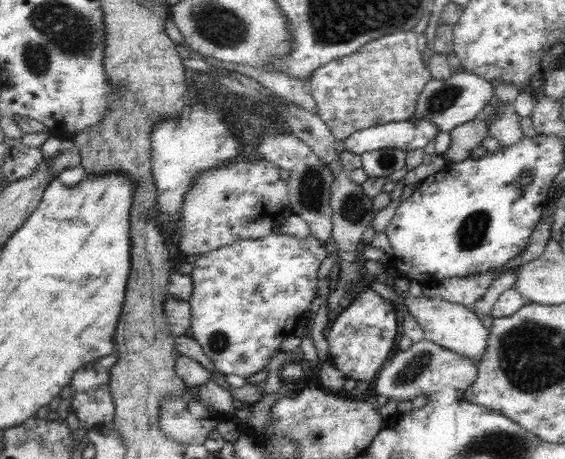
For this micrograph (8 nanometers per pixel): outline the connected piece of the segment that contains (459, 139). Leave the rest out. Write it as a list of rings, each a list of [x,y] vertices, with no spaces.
[[[483,113],[463,125],[457,125],[451,131],[453,143],[451,147],[441,155],[447,163],[459,163],[465,159],[471,159],[471,151],[475,151],[477,147],[483,145],[483,141],[489,137],[489,127],[485,125],[485,117]]]

